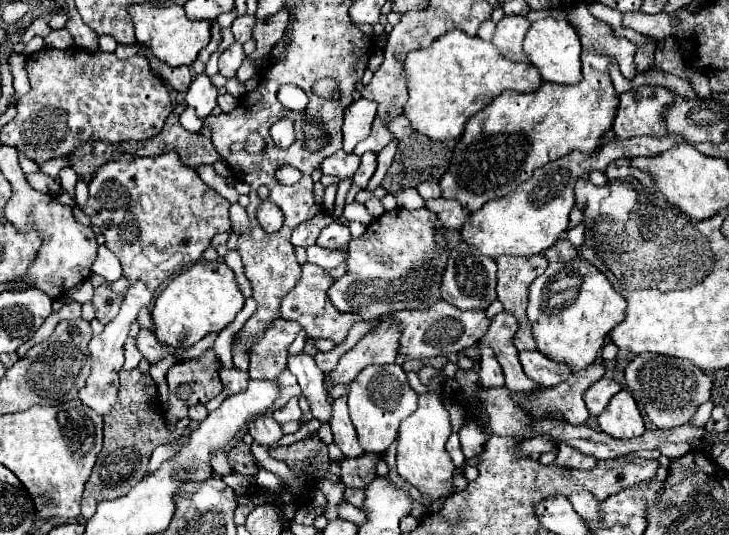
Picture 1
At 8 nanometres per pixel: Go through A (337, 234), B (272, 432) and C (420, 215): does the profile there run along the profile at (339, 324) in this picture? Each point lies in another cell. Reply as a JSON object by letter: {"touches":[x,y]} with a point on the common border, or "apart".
{"A":"apart","B":"apart","C":{"touches":[336,307]}}

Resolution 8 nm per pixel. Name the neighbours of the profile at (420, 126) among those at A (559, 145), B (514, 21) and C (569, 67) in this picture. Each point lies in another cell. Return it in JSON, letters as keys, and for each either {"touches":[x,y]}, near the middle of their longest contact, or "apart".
{"A":{"touches":[492,99]},"B":{"touches":[505,56]},"C":{"touches":[536,69]}}

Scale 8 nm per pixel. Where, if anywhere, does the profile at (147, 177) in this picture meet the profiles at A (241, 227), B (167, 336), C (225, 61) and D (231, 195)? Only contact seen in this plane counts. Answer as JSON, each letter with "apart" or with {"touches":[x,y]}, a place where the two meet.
{"A":{"touches":[229,218]},"B":{"touches":[182,269]},"C":"apart","D":{"touches":[211,188]}}

